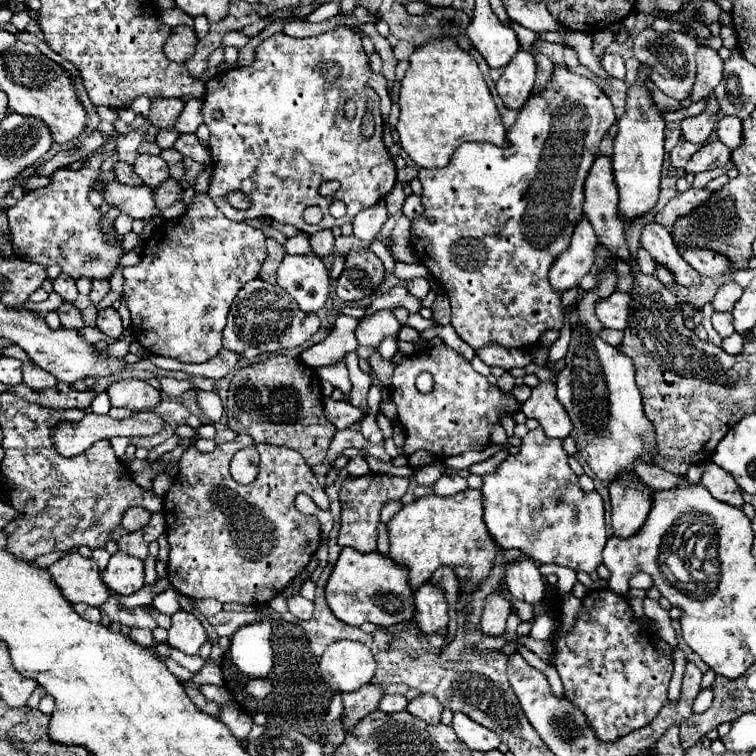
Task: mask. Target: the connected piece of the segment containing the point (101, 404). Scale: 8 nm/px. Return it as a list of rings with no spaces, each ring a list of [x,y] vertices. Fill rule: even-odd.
[[[105,392],[97,394],[97,396],[95,396],[95,400],[93,400],[93,402],[91,402],[91,406],[89,406],[89,410],[91,410],[91,412],[95,412],[95,414],[107,414],[107,412],[109,412],[109,408],[111,408],[111,404],[109,404],[109,398],[107,398],[107,394],[105,394]]]

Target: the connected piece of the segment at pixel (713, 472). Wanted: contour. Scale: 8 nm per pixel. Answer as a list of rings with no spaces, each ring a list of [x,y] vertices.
[[[703,462],[703,476],[699,480],[699,484],[703,484],[713,498],[733,504],[733,506],[743,506],[743,498],[741,498],[741,490],[735,484],[735,480],[729,476],[729,472],[725,472],[723,468],[719,468],[717,464]]]

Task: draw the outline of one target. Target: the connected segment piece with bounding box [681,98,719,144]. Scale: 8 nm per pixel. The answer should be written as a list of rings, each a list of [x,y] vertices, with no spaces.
[[[709,98],[707,108],[699,116],[685,118],[681,122],[683,138],[689,140],[689,142],[695,142],[695,144],[703,144],[709,138],[709,134],[713,132],[713,128],[715,128],[715,116],[717,116],[717,112],[719,112],[717,100]]]

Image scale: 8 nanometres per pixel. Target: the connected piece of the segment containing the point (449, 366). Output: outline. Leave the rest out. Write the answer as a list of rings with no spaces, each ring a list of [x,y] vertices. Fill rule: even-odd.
[[[449,346],[419,350],[397,364],[391,382],[391,400],[397,404],[399,422],[405,428],[407,454],[427,450],[433,456],[445,458],[469,450],[485,450],[491,446],[495,424],[501,424],[501,414],[507,412],[513,416],[521,410],[521,402],[511,392],[501,392],[497,386],[491,386],[485,376],[477,374],[471,364]],[[423,370],[433,374],[435,384],[431,394],[421,394],[415,386],[417,374]]]

